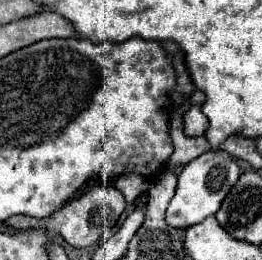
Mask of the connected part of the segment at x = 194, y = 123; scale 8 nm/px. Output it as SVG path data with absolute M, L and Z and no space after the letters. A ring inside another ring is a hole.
M191 105L191 109L185 113L185 119L183 121L185 121L183 133L187 137L199 137L199 135L203 135L205 129L201 129L201 127L207 127L207 123L209 123L199 105Z

